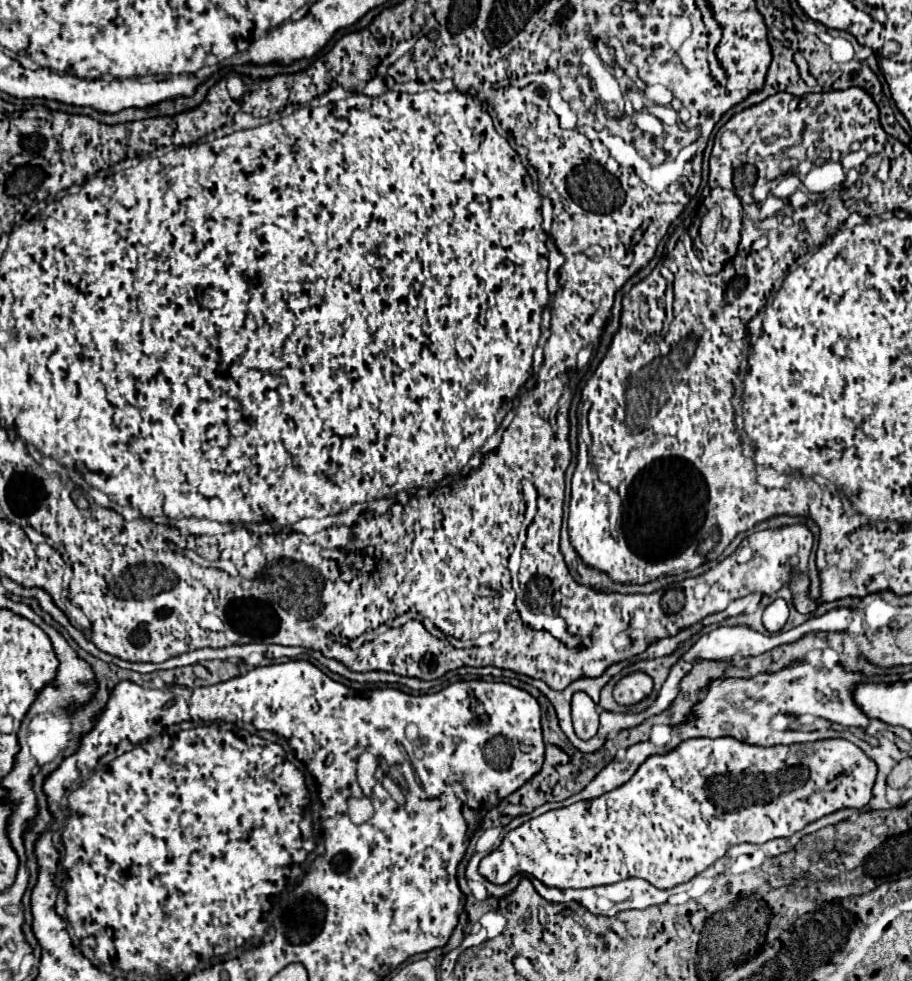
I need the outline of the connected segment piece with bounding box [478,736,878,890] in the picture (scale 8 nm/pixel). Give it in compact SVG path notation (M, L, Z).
M732 736L684 740L666 754L646 758L636 774L620 788L590 802L586 800L568 808L550 810L508 832L502 844L482 858L478 872L498 886L506 884L516 874L530 874L544 886L560 890L606 886L636 876L666 890L704 872L734 844L764 844L774 838L790 838L822 816L844 808L862 810L870 802L878 766L856 744L836 738L814 742L810 754L802 748L804 746L798 744L740 744L740 740Z

